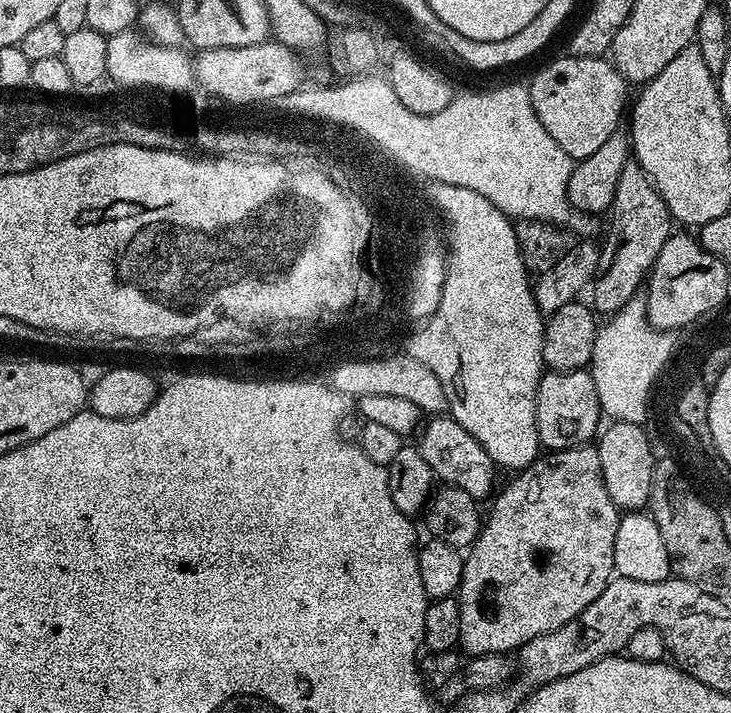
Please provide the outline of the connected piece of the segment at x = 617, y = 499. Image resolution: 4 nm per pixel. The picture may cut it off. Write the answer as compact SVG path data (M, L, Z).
M618 420L609 423L599 433L594 446L602 462L602 478L606 482L606 490L617 508L621 510L643 509L652 493L652 472L655 469L649 433L641 425Z

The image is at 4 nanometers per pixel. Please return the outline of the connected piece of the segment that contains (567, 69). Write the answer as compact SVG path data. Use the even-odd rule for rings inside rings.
M561 55L561 60L552 60L536 77L532 84L527 85L528 93L534 106L534 114L538 114L538 122L566 150L566 154L571 156L573 161L579 162L594 154L606 138L610 138L621 127L620 115L625 115L626 100L624 104L624 87L626 81L621 76L616 65L601 57L572 57Z

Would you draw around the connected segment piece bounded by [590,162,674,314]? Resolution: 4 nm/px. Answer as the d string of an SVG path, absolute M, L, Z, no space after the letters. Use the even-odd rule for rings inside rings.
M635 162L622 167L610 207L611 214L612 225L608 228L608 237L602 240L596 279L590 285L590 293L596 299L595 311L605 314L625 308L639 293L636 291L639 288L641 291L656 265L662 246L674 232L674 221L666 202L662 200L662 194Z

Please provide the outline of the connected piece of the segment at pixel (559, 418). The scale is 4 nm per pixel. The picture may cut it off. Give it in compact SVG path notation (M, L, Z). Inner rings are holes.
M545 371L536 391L536 425L540 443L545 449L576 448L580 444L589 443L601 431L600 420L602 421L602 413L598 390L594 390L591 371Z

